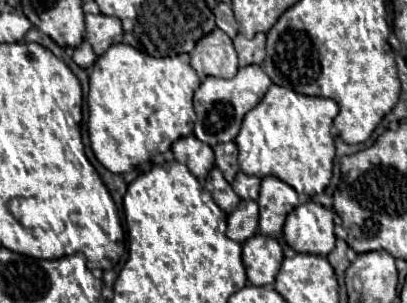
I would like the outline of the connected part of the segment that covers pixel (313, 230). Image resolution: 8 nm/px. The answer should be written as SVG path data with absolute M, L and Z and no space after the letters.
M308 201L288 213L284 239L298 253L326 257L334 249L334 211Z

